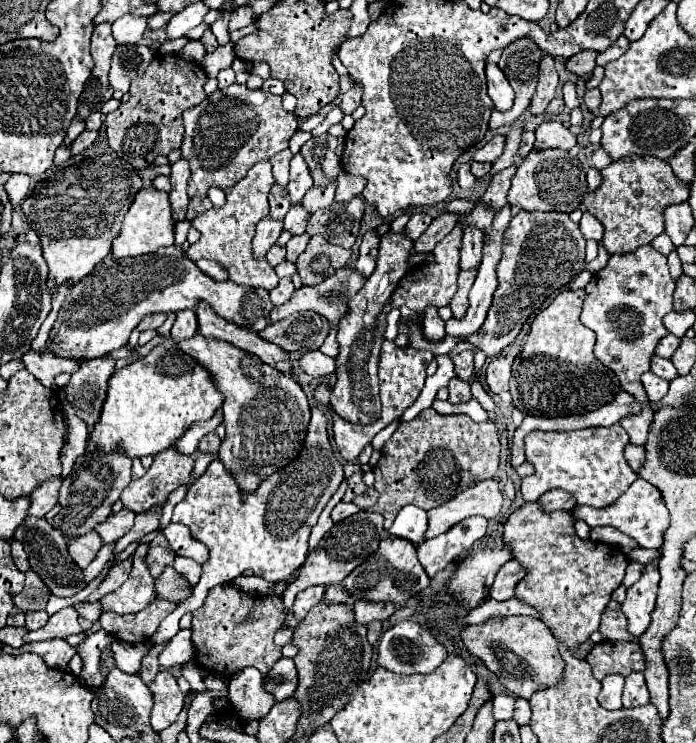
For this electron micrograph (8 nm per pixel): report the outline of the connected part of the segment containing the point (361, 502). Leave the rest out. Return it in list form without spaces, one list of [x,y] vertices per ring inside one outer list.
[[[369,487],[365,493],[357,495],[357,497],[353,499],[353,503],[359,505],[361,509],[369,509],[369,507],[373,507],[373,505],[377,503],[377,499],[379,499],[379,493],[375,491],[375,487]]]

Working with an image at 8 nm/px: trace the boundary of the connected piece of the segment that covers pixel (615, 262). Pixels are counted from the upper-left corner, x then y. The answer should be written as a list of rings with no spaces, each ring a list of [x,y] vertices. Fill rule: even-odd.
[[[643,245],[633,253],[613,255],[605,269],[595,273],[585,287],[585,301],[581,311],[581,323],[595,331],[595,357],[609,367],[621,381],[621,389],[641,401],[641,413],[623,417],[619,423],[627,431],[633,445],[647,441],[649,425],[653,421],[653,409],[649,409],[647,393],[641,385],[641,375],[649,371],[651,355],[661,337],[667,335],[663,317],[673,309],[675,283],[669,275],[667,257],[657,253],[651,245]]]

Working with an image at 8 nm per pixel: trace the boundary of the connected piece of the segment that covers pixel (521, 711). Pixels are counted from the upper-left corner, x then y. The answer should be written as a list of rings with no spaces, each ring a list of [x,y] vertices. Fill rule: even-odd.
[[[517,699],[515,701],[515,717],[513,717],[519,725],[527,725],[529,719],[531,719],[531,707],[529,707],[529,701],[525,699]]]

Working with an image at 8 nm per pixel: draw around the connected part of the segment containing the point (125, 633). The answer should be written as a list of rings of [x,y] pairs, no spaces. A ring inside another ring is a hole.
[[[153,599],[145,611],[139,611],[135,615],[117,615],[117,613],[103,613],[99,623],[101,627],[113,635],[115,639],[137,643],[147,641],[163,621],[177,605],[165,599]]]

